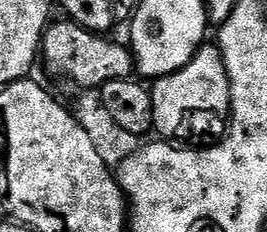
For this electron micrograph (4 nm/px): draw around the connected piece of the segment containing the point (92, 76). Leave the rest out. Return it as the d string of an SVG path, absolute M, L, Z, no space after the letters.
M69 18L55 19L42 35L40 60L54 76L66 75L78 88L101 89L113 80L129 80L135 75L134 57L125 43L117 44L106 34L90 32Z

